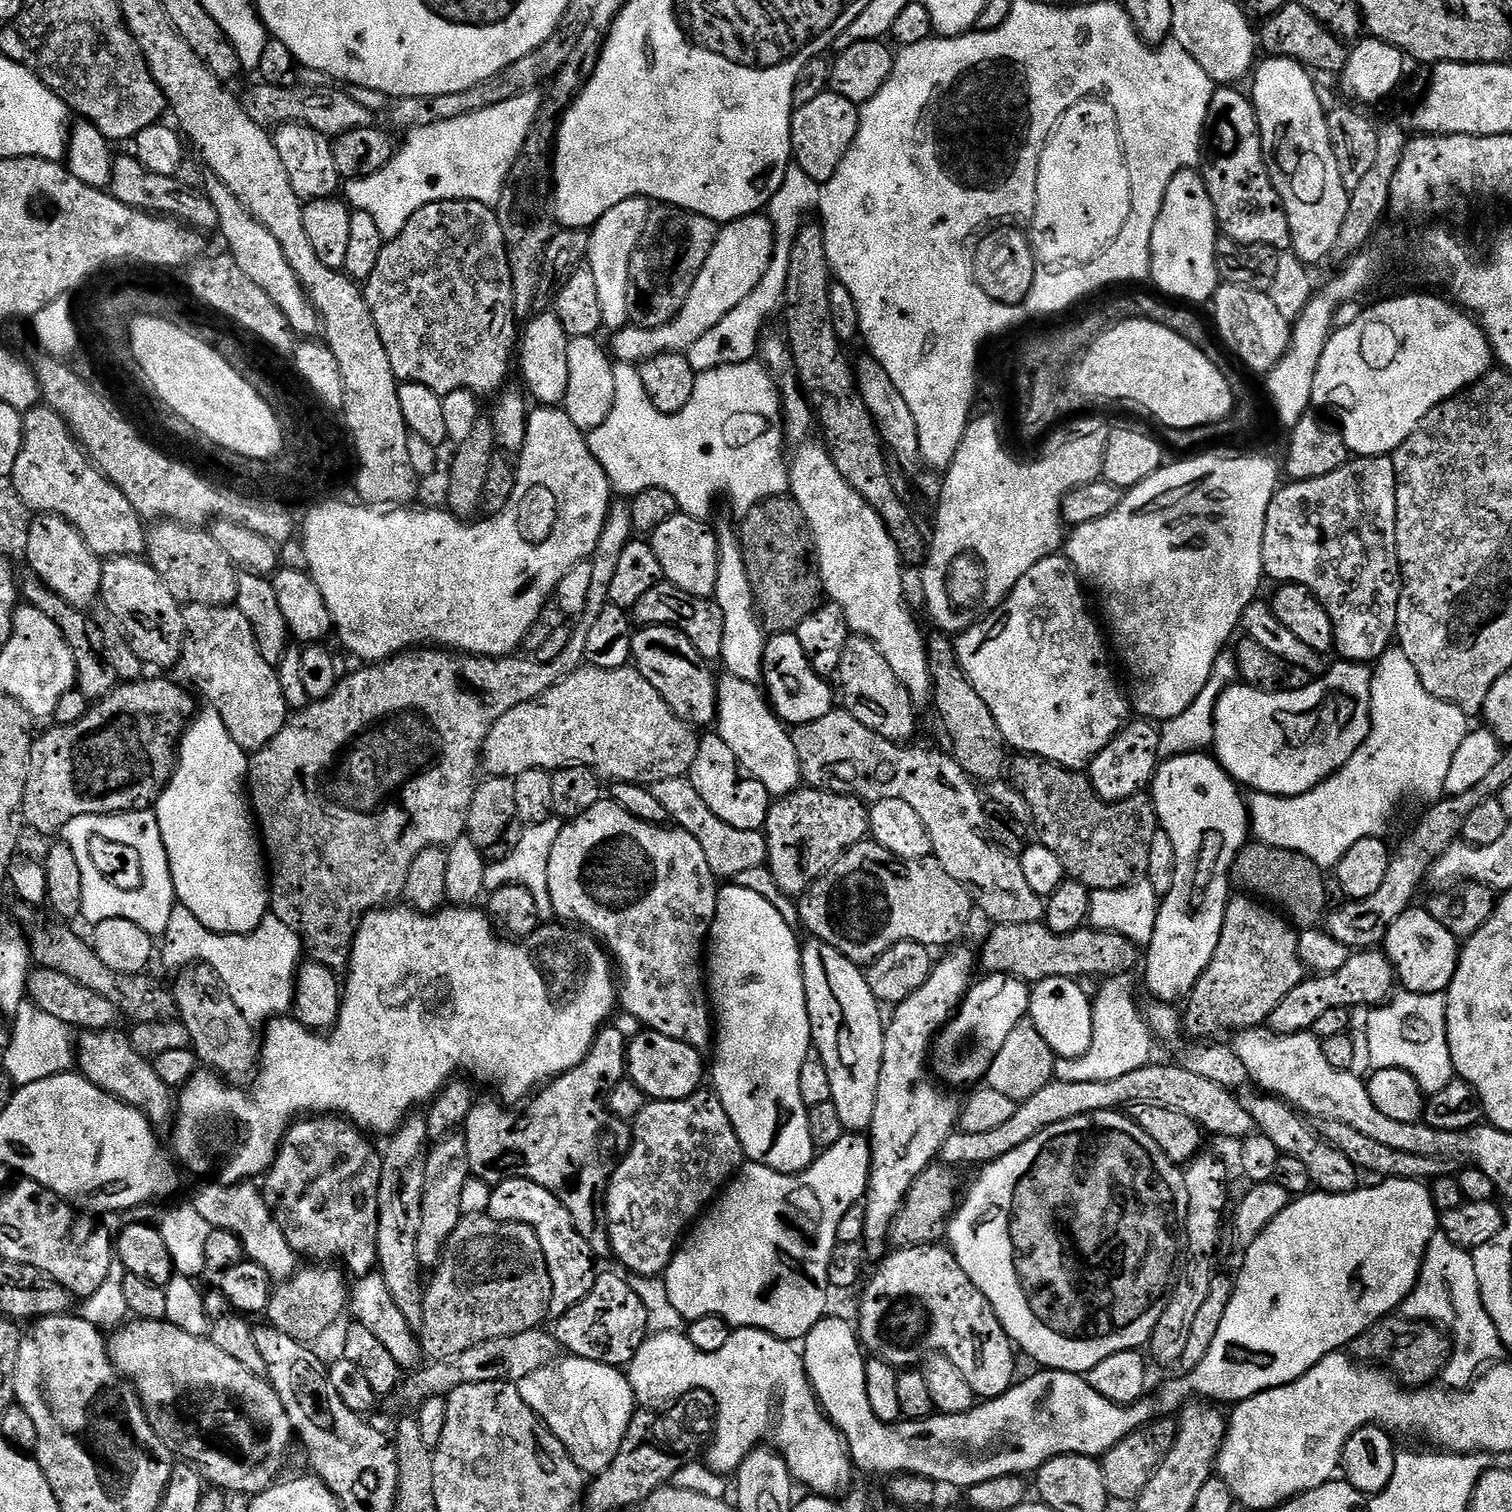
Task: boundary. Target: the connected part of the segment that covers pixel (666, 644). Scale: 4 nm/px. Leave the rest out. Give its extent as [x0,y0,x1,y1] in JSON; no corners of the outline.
[632,625,717,730]

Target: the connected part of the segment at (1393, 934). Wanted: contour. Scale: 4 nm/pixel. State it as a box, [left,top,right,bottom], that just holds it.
[1382,906,1460,994]

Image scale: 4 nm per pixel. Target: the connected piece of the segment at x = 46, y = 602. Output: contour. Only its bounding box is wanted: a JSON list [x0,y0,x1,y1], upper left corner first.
[18,574,118,702]

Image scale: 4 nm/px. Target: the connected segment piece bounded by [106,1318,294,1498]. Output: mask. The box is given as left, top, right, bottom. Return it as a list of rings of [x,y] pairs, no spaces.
[[[129,1319],[107,1337],[106,1343],[112,1364],[138,1394],[154,1434],[173,1457],[195,1466],[209,1485],[228,1494],[245,1492],[245,1497],[251,1498],[277,1483],[284,1455],[292,1440],[294,1444],[294,1433],[278,1394],[265,1377],[250,1374],[246,1366],[218,1350],[212,1340],[186,1334],[167,1319]]]

